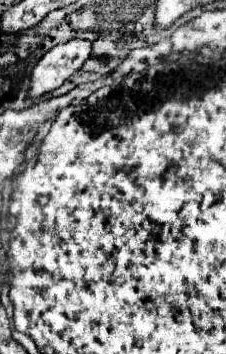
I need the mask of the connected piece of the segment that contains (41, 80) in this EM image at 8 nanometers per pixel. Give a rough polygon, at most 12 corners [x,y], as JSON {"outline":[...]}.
{"outline":[[72,39],[46,51],[32,71],[30,97],[58,89],[90,57]]}

